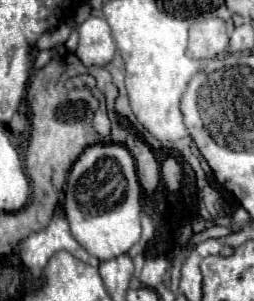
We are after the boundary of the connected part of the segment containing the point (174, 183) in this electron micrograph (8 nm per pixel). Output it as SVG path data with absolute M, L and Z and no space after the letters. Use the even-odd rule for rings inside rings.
M169 157L163 163L161 177L163 177L163 181L165 181L165 185L167 185L169 191L177 191L181 187L181 167L179 167L179 163L173 157Z

